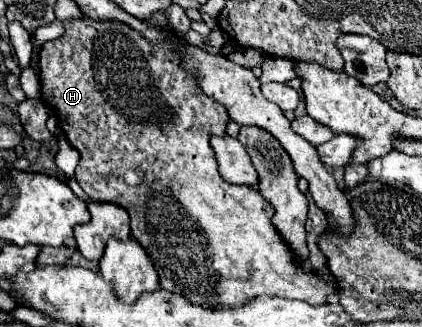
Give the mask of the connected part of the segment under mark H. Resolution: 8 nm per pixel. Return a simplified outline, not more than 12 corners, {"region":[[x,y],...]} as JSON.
{"region":[[64,21],[42,99],[160,287],[324,305],[170,41]]}

